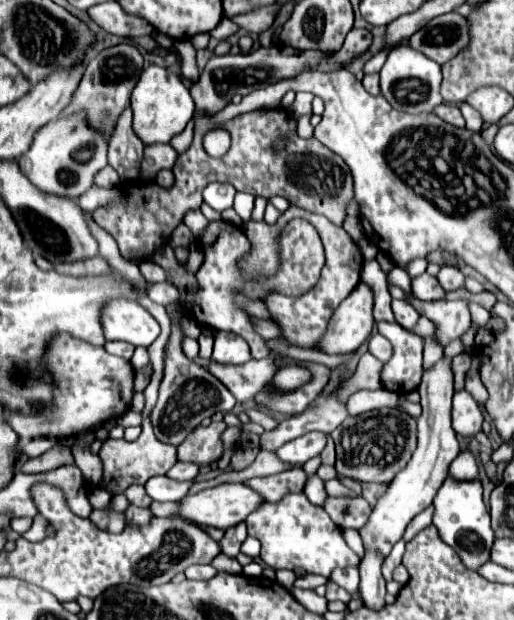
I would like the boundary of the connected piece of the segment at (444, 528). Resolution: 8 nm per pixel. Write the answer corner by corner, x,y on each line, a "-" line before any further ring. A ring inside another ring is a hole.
448,477
434,499
434,525
440,537
460,555
468,569
478,569
490,559
490,549
494,543
494,531
490,527
490,513
482,501
482,483
478,479
458,481

